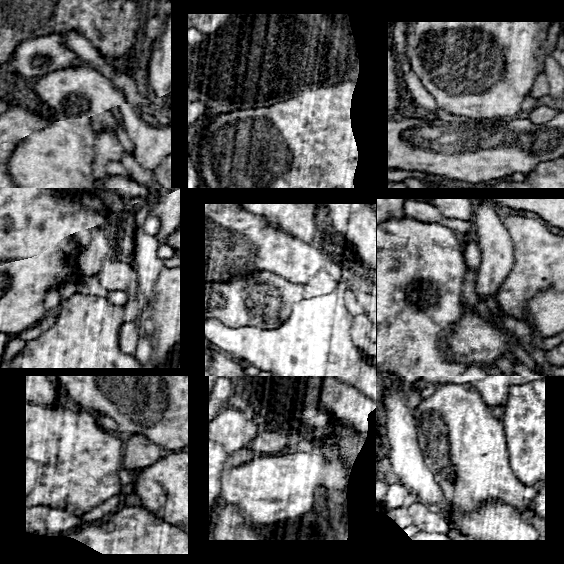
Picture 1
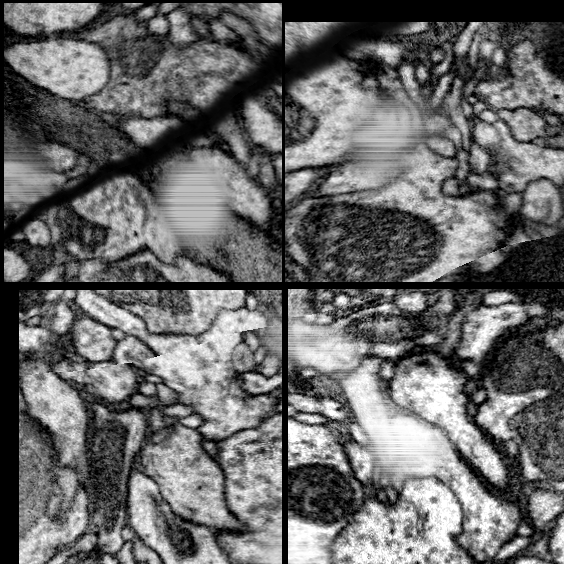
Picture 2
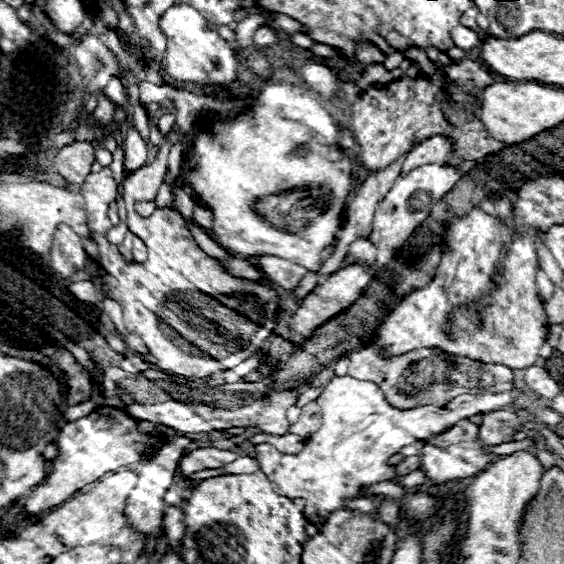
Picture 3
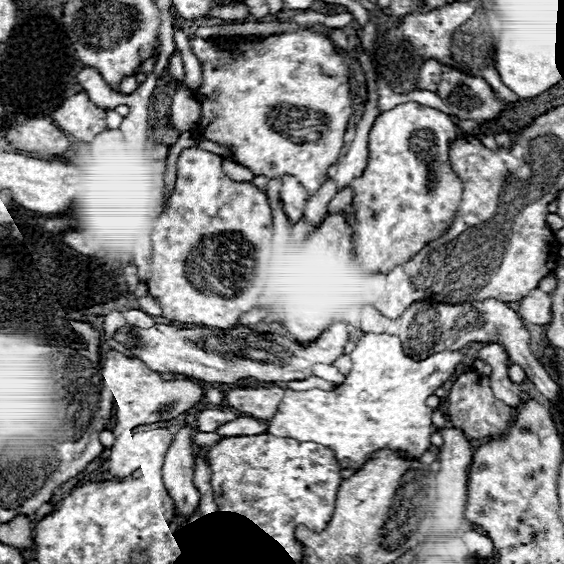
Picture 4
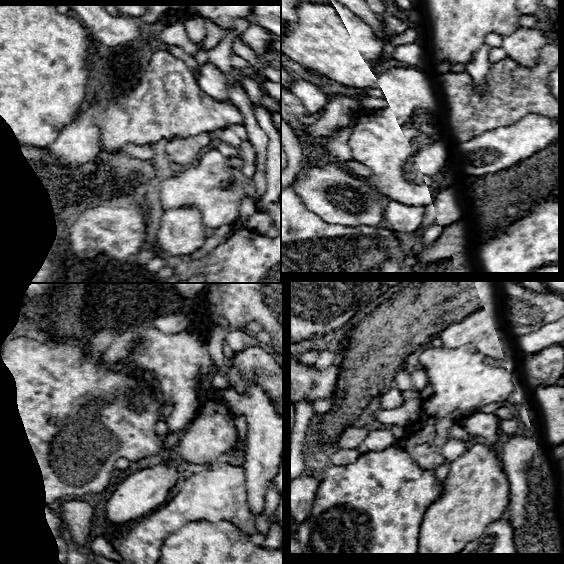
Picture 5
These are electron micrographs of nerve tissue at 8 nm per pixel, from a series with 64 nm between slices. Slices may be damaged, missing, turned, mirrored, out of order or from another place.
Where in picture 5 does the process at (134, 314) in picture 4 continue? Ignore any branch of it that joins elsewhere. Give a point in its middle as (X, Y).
(238, 340)

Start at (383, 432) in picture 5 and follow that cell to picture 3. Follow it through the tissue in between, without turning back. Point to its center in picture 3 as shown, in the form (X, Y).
(245, 465)

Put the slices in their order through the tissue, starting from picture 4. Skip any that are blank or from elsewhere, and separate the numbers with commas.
4, 1, 3, 2, 5

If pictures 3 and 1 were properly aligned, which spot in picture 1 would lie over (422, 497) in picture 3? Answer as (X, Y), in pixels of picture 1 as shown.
(393, 379)

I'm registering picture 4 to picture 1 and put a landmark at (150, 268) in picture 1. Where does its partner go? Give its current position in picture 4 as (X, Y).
(133, 127)

